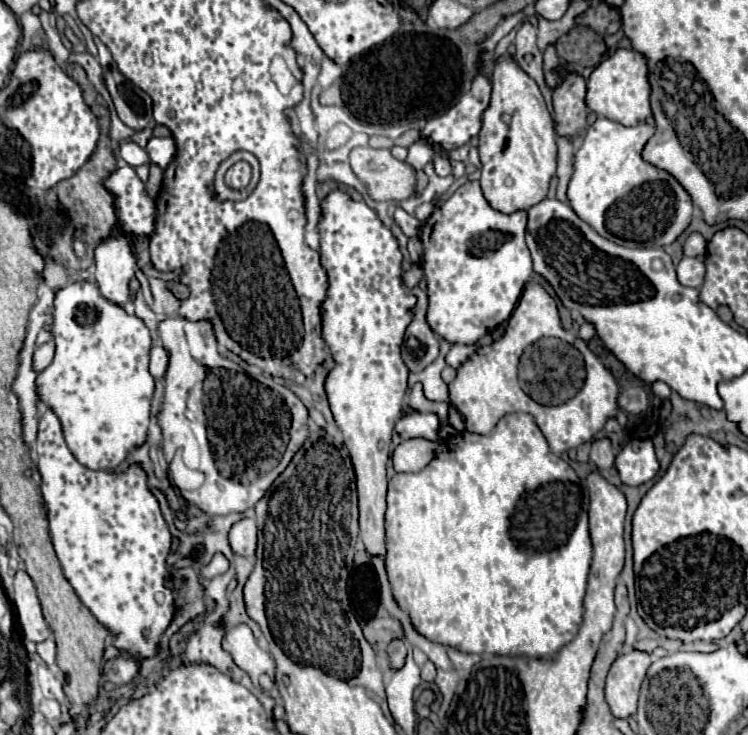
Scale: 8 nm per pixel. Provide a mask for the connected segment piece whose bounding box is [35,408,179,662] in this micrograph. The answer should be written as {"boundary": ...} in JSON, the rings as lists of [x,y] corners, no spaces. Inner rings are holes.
{"boundary":[[[47,408],[39,418],[35,450],[37,468],[41,474],[41,494],[47,506],[49,532],[65,578],[69,580],[81,602],[91,610],[91,614],[109,630],[113,646],[117,650],[127,652],[133,660],[139,662],[157,656],[159,638],[177,614],[177,590],[167,588],[167,580],[177,582],[179,578],[173,576],[167,566],[167,556],[171,550],[169,544],[173,536],[161,514],[157,498],[147,486],[147,472],[141,468],[141,464],[131,464],[125,472],[85,468],[67,448],[61,422],[51,408]]]}

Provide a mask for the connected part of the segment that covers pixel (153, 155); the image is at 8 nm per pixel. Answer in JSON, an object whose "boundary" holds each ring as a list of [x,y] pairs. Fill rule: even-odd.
{"boundary":[[[152,137],[146,146],[150,161],[165,169],[175,156],[175,142],[172,137]]]}

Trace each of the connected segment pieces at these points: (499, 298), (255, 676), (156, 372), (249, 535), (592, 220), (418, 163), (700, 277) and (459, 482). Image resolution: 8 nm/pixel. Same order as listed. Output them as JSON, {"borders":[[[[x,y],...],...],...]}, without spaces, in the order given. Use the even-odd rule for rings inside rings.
{"borders":[[[[479,180],[463,184],[421,224],[431,330],[451,344],[473,344],[505,322],[533,274],[525,244],[527,212],[503,214],[485,200]]],[[[239,624],[239,626],[231,628],[227,632],[227,636],[223,638],[223,648],[227,652],[231,652],[235,664],[239,664],[239,668],[243,668],[251,676],[255,686],[259,686],[259,678],[263,674],[273,680],[275,662],[269,656],[269,652],[259,648],[259,644],[255,642],[255,636],[247,624]]],[[[153,346],[151,348],[151,364],[149,370],[153,374],[153,378],[163,378],[169,366],[169,354],[163,346]]],[[[243,518],[237,524],[233,524],[229,532],[229,546],[237,556],[255,556],[257,548],[257,524],[251,518]]],[[[597,118],[575,154],[575,172],[567,190],[569,204],[597,234],[619,246],[663,248],[675,242],[691,220],[693,202],[687,190],[669,172],[641,158],[653,134],[655,128],[647,122],[627,128],[615,120]]],[[[423,138],[409,146],[407,162],[409,162],[415,170],[423,170],[423,166],[425,166],[431,158],[433,158],[433,148],[431,148]]],[[[683,258],[677,266],[677,278],[683,286],[699,290],[705,280],[705,264],[697,258]]],[[[507,414],[489,434],[459,432],[439,440],[435,458],[415,474],[395,474],[389,480],[387,514],[385,514],[385,570],[391,582],[393,598],[401,610],[411,618],[415,630],[431,642],[451,646],[465,654],[495,654],[495,656],[527,656],[553,658],[565,644],[569,644],[583,622],[583,598],[587,592],[587,578],[593,558],[593,544],[589,538],[589,490],[577,472],[555,452],[551,452],[543,432],[531,414]]]]}

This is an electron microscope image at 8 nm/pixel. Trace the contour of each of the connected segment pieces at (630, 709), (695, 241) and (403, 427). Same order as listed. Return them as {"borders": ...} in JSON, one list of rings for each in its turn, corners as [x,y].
{"borders":[[[[645,652],[621,654],[609,674],[605,684],[605,700],[615,718],[631,718],[637,712],[637,696],[647,668],[651,666],[651,656]]],[[[693,232],[687,236],[687,240],[683,244],[685,256],[699,256],[699,254],[705,254],[705,250],[707,250],[707,242],[699,232]]],[[[411,412],[395,422],[395,432],[401,436],[401,440],[425,438],[429,442],[435,442],[439,438],[439,430],[441,422],[433,412]]]]}

